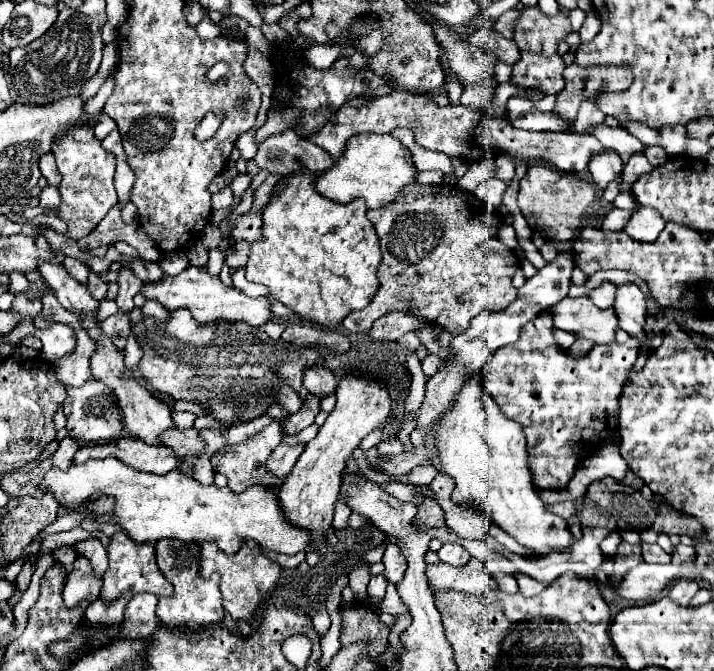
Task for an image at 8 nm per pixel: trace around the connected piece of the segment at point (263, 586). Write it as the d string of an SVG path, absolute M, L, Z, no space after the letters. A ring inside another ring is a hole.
M244 540L236 554L224 554L212 542L200 542L200 576L208 578L214 572L220 574L220 592L222 592L222 600L224 600L222 602L224 610L236 622L238 620L250 622L254 610L260 604L264 604L264 598L268 596L268 592L272 592L276 588L276 584L280 582L284 568L278 566L276 562L268 560L254 540Z

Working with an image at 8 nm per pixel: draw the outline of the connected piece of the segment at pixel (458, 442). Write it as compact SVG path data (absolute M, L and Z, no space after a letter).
M480 370L462 384L452 402L452 408L430 426L428 438L428 446L438 456L442 472L448 472L446 464L470 464L452 470L452 478L456 482L454 494L458 500L478 504L480 508L488 510L494 518L494 524L516 538L520 544L544 556L552 550L564 550L576 542L568 524L560 516L546 512L546 504L538 498L532 472L528 468L522 426L504 416L504 412L486 390Z

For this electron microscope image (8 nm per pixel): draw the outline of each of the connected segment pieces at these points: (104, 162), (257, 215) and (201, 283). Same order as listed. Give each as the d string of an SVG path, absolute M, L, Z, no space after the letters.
M82 124L66 132L62 138L58 138L52 144L52 152L56 158L58 172L62 174L62 182L58 186L60 190L60 206L58 216L68 224L66 236L80 240L82 236L88 236L100 220L108 214L108 210L118 202L116 190L114 190L114 170L116 160L114 154L106 152L100 146L100 140L96 140L92 126Z
M262 206L260 210L256 212L246 212L242 216L238 216L234 220L234 230L232 230L232 238L234 240L244 240L248 244L254 244L258 242L262 236L260 228L262 228L262 212L264 212L266 206Z
M190 266L178 276L162 276L158 282L146 282L140 288L140 294L146 300L160 302L168 312L186 308L194 320L200 324L208 324L214 320L230 320L230 322L248 322L250 326L262 326L272 318L270 306L266 298L248 298L238 288L226 288L220 278L212 278L206 268Z

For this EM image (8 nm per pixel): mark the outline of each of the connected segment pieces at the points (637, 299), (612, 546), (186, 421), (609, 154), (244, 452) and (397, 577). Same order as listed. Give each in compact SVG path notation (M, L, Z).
M624 284L618 286L616 292L616 304L614 304L616 316L618 316L618 324L622 330L626 330L632 338L636 338L640 342L640 346L644 346L646 342L646 298L642 294L642 290L636 284Z
M618 533L609 534L600 544L601 552L603 555L614 556L621 541L622 539Z
M172 410L172 419L176 427L186 429L193 426L196 416L190 412L174 412Z
M606 148L604 152L592 156L588 170L594 178L594 184L604 190L608 186L608 182L612 182L622 172L622 160L614 150Z
M270 422L258 434L248 440L234 444L218 462L216 472L224 474L228 480L228 488L232 492L244 492L251 486L272 484L272 478L264 468L268 456L280 444L282 426L280 422Z
M388 544L388 546L386 546L382 564L384 564L384 576L386 576L386 580L398 584L398 582L402 580L404 572L406 572L406 560L404 560L404 556L400 554L398 544Z

